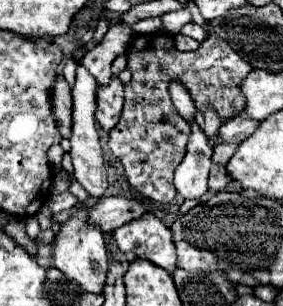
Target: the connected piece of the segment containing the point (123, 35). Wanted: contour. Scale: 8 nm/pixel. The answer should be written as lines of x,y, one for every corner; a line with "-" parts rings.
123,24
109,26
109,32
93,50
89,50
81,58
81,64
95,76
99,84
107,84
111,78
111,62
115,60
115,56
123,54
129,48
131,38
133,38
133,30
129,26

